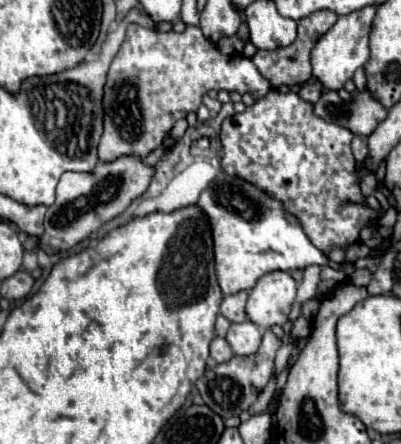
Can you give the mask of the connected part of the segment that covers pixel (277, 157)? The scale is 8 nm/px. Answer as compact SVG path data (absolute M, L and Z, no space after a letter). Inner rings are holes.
M271 89L263 99L255 101L253 107L247 107L243 113L223 121L221 169L229 175L243 177L245 181L267 191L273 199L279 199L285 209L301 221L315 247L319 247L323 253L329 253L333 245L347 247L357 243L359 229L377 215L377 211L363 207L363 195L355 177L355 157L349 147L351 139L351 131L319 119L313 113L313 105L299 99L297 93L279 93L277 89Z

